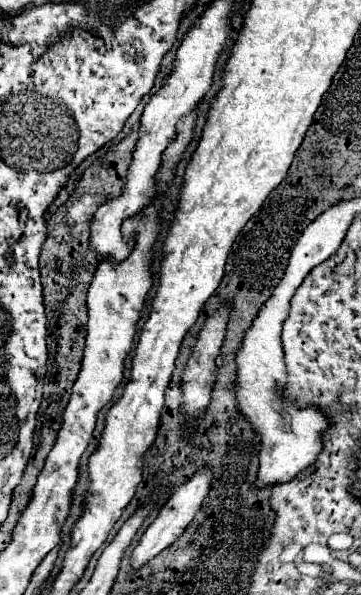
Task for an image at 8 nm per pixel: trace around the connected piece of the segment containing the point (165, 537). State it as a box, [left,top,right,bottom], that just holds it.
[130,472,210,572]

